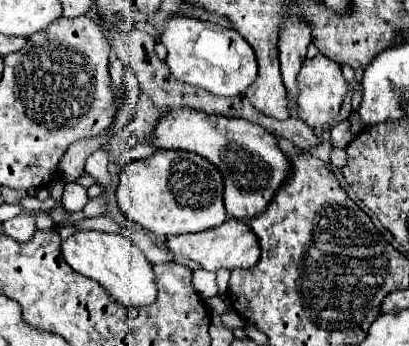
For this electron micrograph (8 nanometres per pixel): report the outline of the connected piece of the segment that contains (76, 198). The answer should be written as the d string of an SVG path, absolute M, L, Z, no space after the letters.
M74 181L64 183L64 195L62 195L62 205L68 211L82 211L86 205L88 197L86 197L86 189Z

